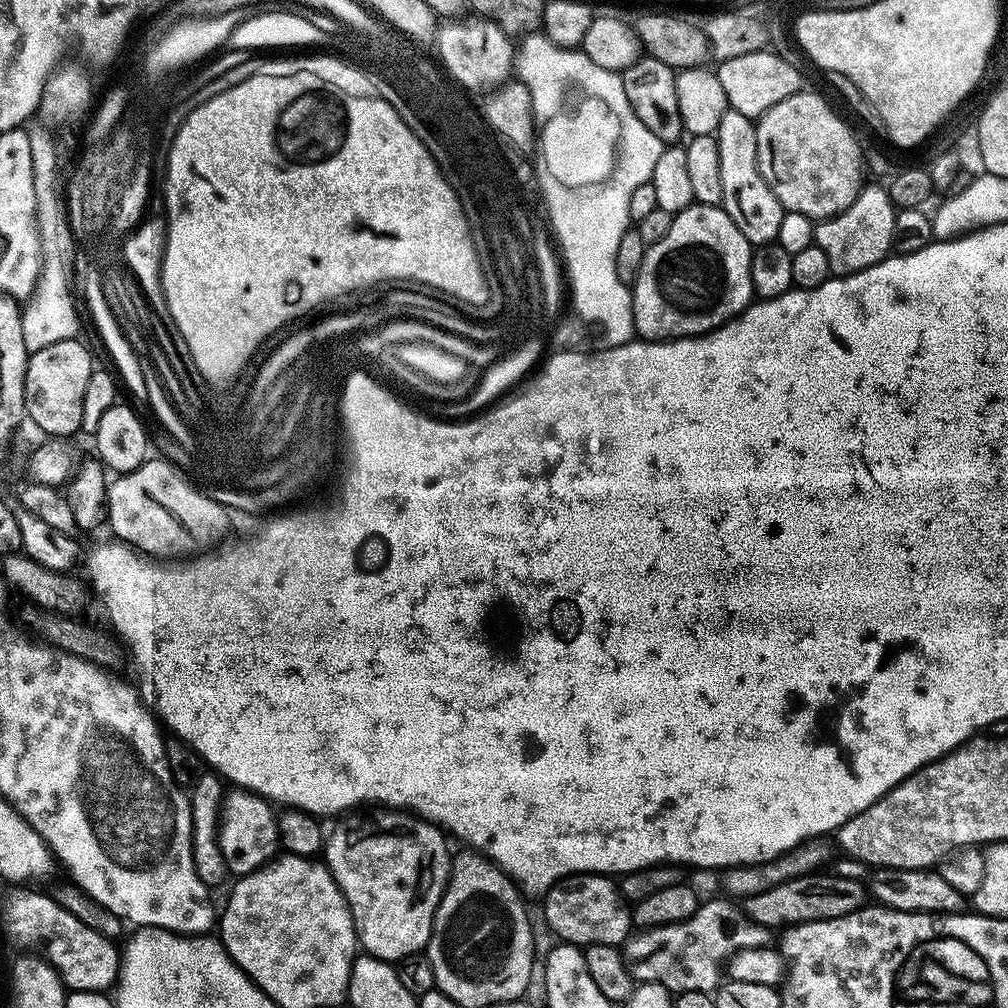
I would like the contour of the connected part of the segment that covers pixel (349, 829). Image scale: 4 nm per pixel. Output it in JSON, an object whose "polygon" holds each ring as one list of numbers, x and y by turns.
{"polygon":[[376,806,365,812,368,813,361,820,341,819,341,824,327,833,322,860,346,898,359,947,379,960,399,962,408,956,423,953,428,947,436,907,444,897,444,887,448,884,450,851,444,841,445,833,411,811]]}

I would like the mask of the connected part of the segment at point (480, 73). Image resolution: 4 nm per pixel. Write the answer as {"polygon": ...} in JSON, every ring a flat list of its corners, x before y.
{"polygon":[[483,18,473,19,469,24,456,24,460,22,445,23,448,25,445,28,444,26,441,27,438,35,435,37,435,47,448,51,449,60,447,64,453,67,451,77,463,89,466,89,469,93,480,92,483,88,495,90,501,87,513,75,513,41,498,25,490,20]]}

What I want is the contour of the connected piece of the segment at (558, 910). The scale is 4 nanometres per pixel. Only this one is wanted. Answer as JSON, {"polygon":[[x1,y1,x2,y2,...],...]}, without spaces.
{"polygon":[[581,872,578,876,565,876,543,896,542,904,544,904,544,920,548,923,549,930,557,936,555,938,557,941,565,944,577,946,615,944,620,946,628,939,634,928,629,901,625,900,620,893,617,881,604,874]]}

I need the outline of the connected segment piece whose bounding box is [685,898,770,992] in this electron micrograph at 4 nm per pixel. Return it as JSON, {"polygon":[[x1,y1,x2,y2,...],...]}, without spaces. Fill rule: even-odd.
{"polygon":[[728,898,719,899,705,899,696,913,685,919,686,923,690,924,690,974,692,974,690,978,696,980,696,984,688,986,688,990,712,992,718,984,716,978,718,972,720,976,720,966,718,970,720,961,721,965,735,952,747,948,762,948,769,943,769,929,750,919,739,903]]}

